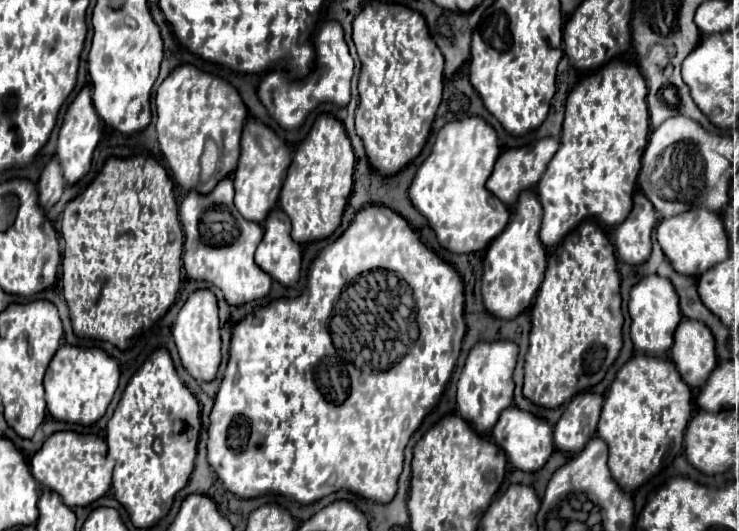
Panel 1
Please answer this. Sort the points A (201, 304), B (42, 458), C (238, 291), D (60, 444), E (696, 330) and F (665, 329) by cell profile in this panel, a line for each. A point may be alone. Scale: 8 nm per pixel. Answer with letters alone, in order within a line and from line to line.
A
B D
C
E
F

